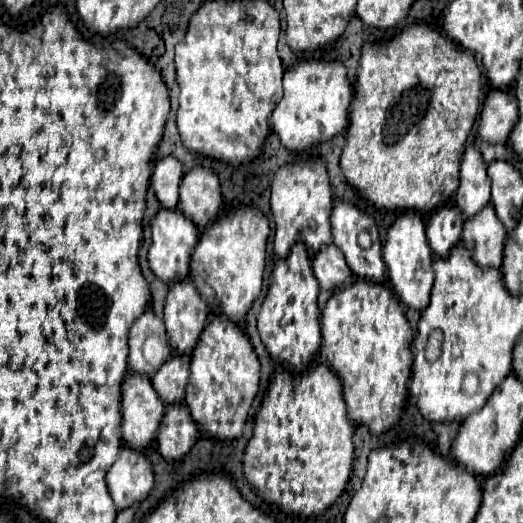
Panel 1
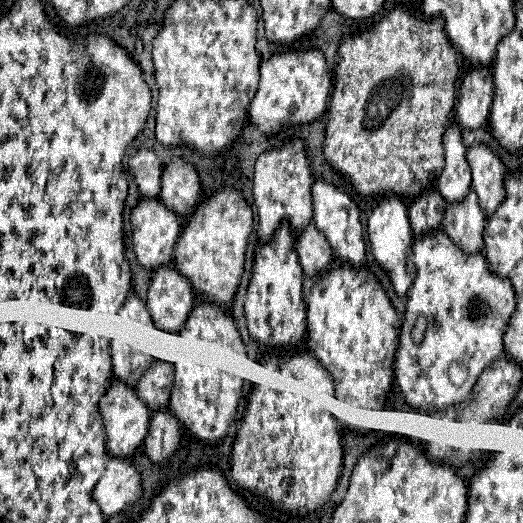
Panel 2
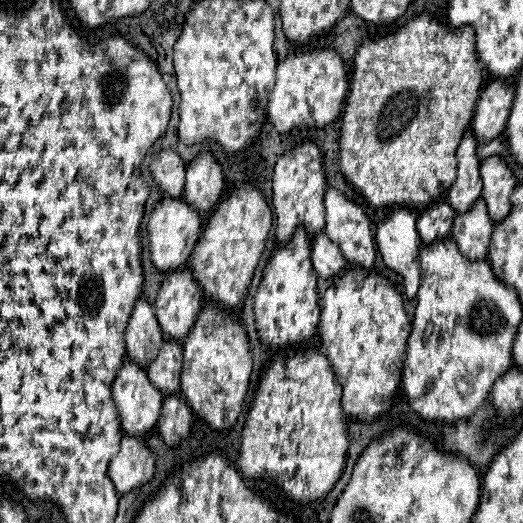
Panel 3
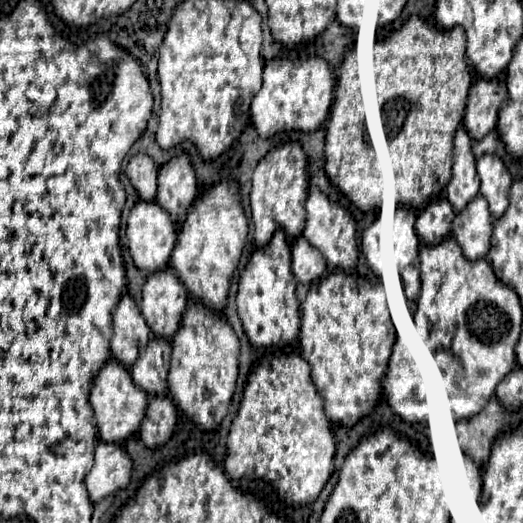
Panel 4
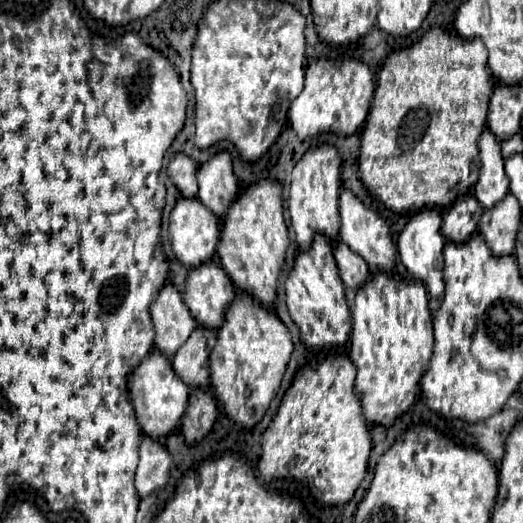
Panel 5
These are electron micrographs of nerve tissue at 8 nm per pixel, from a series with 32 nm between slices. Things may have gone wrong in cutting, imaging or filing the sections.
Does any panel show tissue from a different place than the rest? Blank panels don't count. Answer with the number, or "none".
none

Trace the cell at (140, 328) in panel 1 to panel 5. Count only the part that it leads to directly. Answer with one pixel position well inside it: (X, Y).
(173, 323)

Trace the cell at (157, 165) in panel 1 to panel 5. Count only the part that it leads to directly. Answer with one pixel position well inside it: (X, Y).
(183, 170)

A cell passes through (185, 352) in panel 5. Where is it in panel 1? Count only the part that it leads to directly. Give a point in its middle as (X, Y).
(169, 382)

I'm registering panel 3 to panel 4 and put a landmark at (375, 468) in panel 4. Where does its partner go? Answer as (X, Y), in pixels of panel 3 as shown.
(392, 463)

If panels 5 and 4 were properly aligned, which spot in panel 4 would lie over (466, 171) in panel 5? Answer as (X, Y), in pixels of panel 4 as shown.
(438, 168)

